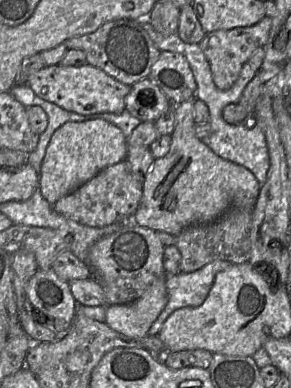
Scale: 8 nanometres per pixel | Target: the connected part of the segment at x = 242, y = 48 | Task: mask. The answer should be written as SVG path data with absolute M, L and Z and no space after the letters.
M265 16L252 26L206 33L199 46L210 65L212 78L218 89L228 90L232 87L240 74L242 66L248 61L253 52L258 48L263 48L267 43L271 25L272 18Z

